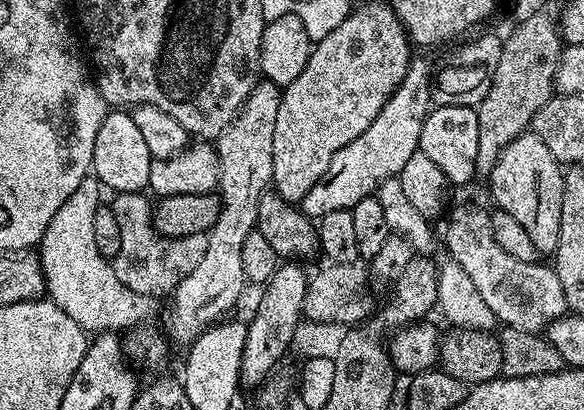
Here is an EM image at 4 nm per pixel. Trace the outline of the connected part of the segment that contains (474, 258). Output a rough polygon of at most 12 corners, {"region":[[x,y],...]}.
{"region":[[459,207],[443,239],[503,327],[568,314],[554,266],[517,261],[491,216]]}

